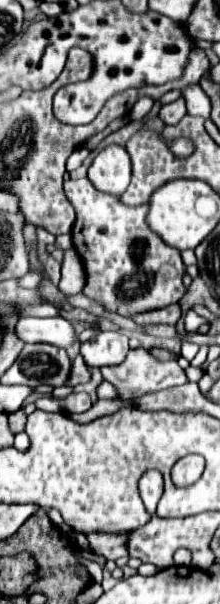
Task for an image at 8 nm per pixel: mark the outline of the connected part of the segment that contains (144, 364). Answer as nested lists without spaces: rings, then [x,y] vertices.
[[[143,347],[131,349],[121,365],[101,367],[101,373],[119,389],[123,401],[187,383],[187,375],[177,361],[159,361]]]

